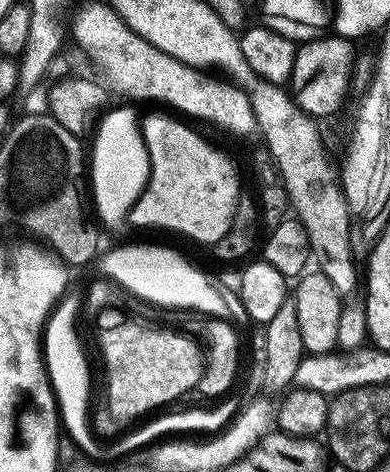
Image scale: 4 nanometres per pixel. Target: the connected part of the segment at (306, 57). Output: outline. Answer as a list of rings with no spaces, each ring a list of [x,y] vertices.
[[[319,35],[308,43],[298,46],[296,63],[288,82],[294,102],[312,118],[330,117],[346,101],[350,89],[350,76],[354,73],[354,45],[349,37]]]

